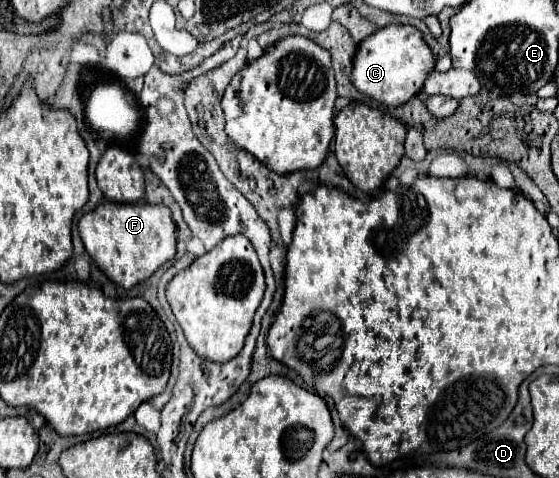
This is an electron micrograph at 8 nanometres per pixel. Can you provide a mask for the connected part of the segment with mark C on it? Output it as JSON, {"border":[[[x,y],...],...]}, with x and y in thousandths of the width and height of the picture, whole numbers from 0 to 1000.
{"border":[[[701,48],[680,56],[651,86],[644,86],[637,119],[630,128],[626,169],[633,174],[633,182],[644,195],[687,215],[691,224],[712,224],[751,195],[766,153],[776,144],[780,123],[755,69],[741,52]]]}

